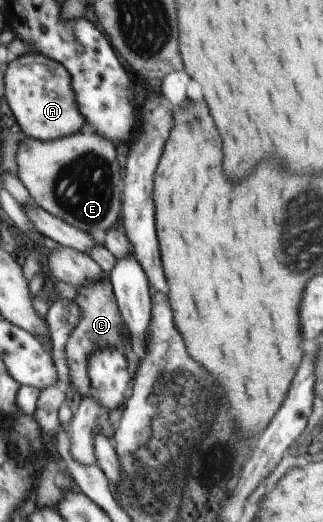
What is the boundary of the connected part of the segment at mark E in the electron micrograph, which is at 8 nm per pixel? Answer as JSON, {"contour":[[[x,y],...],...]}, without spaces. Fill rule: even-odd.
{"contour":[[[78,132],[53,141],[41,142],[25,136],[17,151],[17,166],[16,176],[27,188],[34,202],[46,212],[89,234],[93,231],[107,231],[119,225],[124,188],[123,170],[117,160],[116,145],[105,137]]]}

